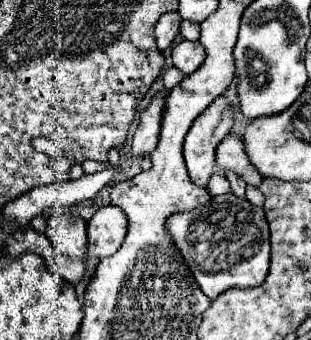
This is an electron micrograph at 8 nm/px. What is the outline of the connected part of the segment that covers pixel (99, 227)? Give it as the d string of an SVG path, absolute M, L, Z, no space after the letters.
M113 204L101 206L87 224L89 234L89 256L103 258L117 250L127 234L127 218L125 212Z

